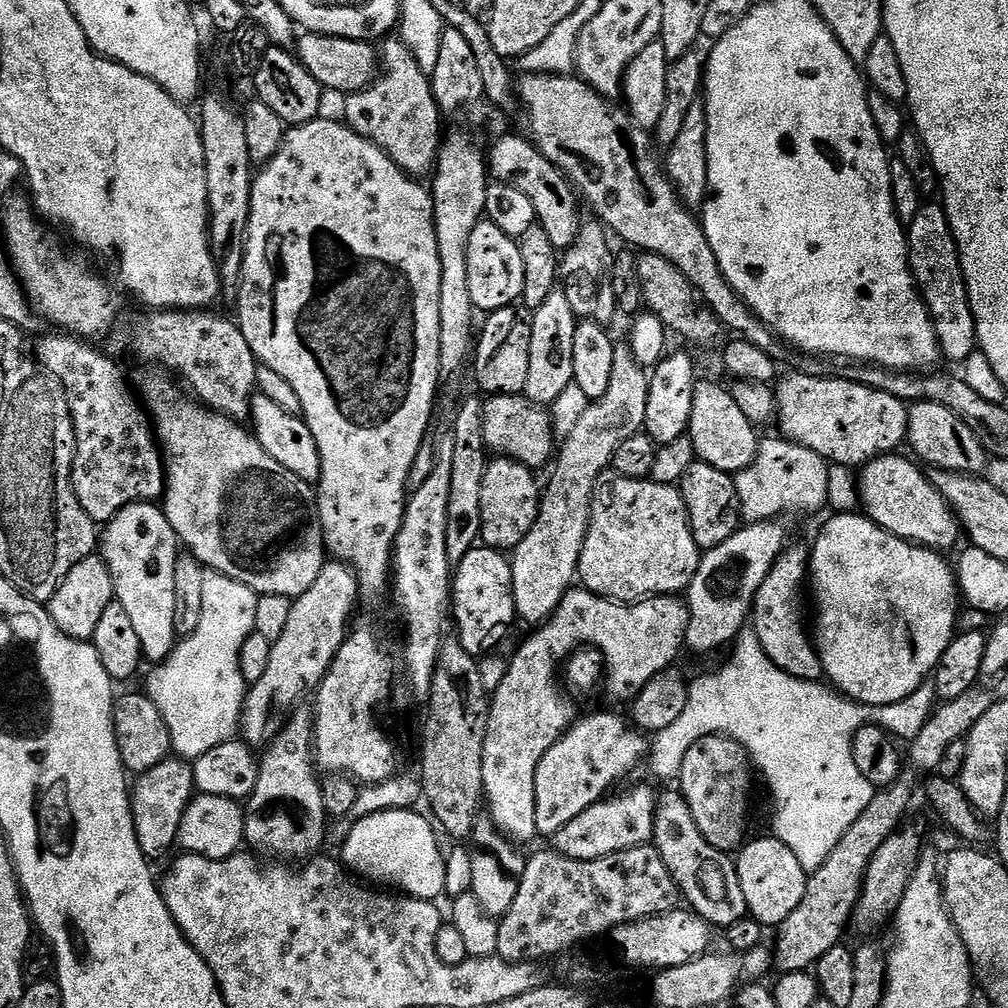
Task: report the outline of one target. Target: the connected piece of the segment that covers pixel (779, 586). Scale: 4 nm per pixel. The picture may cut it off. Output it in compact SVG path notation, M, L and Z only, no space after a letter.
M789 543L774 562L770 574L766 574L766 582L758 586L758 594L752 603L750 624L756 629L762 650L766 650L770 662L774 662L778 670L794 678L819 681L824 676L824 667L809 629L808 632L804 629L804 604L800 601L800 595L806 592L809 576L809 545Z

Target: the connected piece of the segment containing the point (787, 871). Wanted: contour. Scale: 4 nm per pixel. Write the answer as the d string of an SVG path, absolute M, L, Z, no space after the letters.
M751 840L739 849L735 857L738 882L742 886L742 894L746 894L746 906L750 916L760 925L779 926L786 918L790 918L790 914L794 914L794 906L802 902L809 873L805 872L802 862L794 858L790 846L780 840Z

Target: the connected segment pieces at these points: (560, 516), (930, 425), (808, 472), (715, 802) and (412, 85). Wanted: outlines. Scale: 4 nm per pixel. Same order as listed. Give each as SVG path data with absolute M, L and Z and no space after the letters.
M616 344L614 367L610 373L610 386L602 398L591 401L574 430L563 437L547 473L548 485L540 493L540 513L526 538L518 542L511 553L512 585L517 621L522 625L545 624L558 608L558 602L573 587L578 576L578 562L584 539L590 526L590 510L596 483L602 473L609 471L614 450L642 431L646 416L649 373L636 360L629 345Z
M917 400L908 410L908 439L907 447L912 447L911 455L921 465L942 472L963 472L965 476L974 476L987 469L989 453L974 438L974 430L962 422L946 406L938 406L938 402Z
M761 439L757 454L745 469L735 473L734 479L740 514L745 521L763 522L784 518L787 512L816 512L827 505L828 461L822 459L814 450L795 444L792 440Z
M703 736L690 750L686 750L686 759L682 762L678 790L686 798L690 806L690 814L694 814L694 822L698 822L698 830L702 830L702 838L710 842L719 852L735 853L745 843L744 831L748 828L748 799L752 796L752 776L754 768L748 759L748 751L737 740L728 736Z
M399 38L385 39L384 49L378 52L378 75L368 87L361 92L351 93L344 104L344 116L349 128L353 128L362 138L374 142L385 154L392 159L403 172L407 172L413 178L424 178L435 169L440 154L442 135L440 136L440 119L442 113L436 105L436 99L432 93L432 81L429 73L423 72L414 62L414 54L404 45Z

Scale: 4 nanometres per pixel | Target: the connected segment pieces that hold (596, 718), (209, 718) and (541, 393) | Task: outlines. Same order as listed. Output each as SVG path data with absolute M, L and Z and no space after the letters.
M616 712L581 715L564 737L546 750L534 778L534 822L541 837L551 838L582 810L590 810L605 799L623 776L630 775L639 764L641 767L650 751L649 737L624 720Z
M219 574L205 575L202 582L202 618L198 630L183 637L172 652L155 665L148 676L146 694L162 710L170 730L172 751L181 760L197 760L206 750L233 739L240 726L246 685L240 669L244 639L255 633L254 610L257 595L250 586Z
M561 290L552 291L542 302L542 306L535 309L530 321L530 371L526 374L526 386L523 395L534 404L550 406L574 382L574 330L578 319L566 294Z

